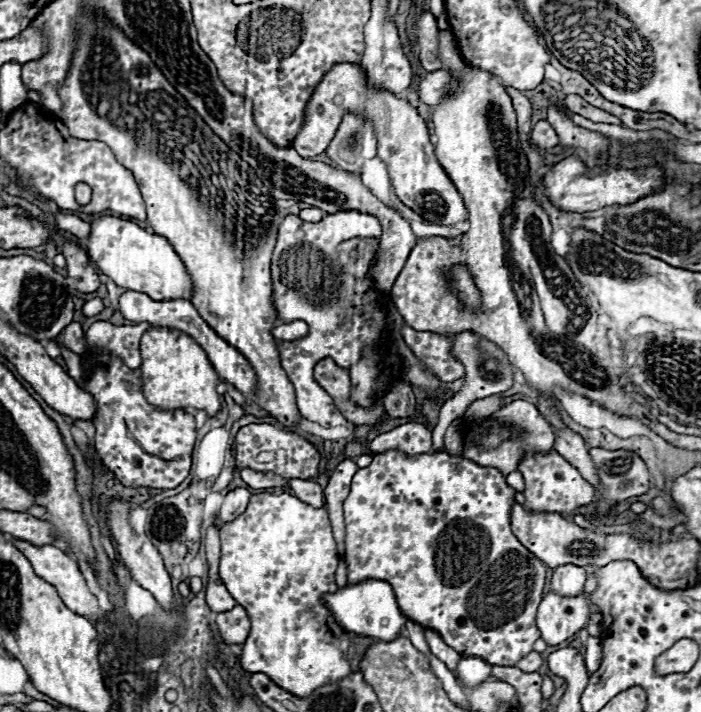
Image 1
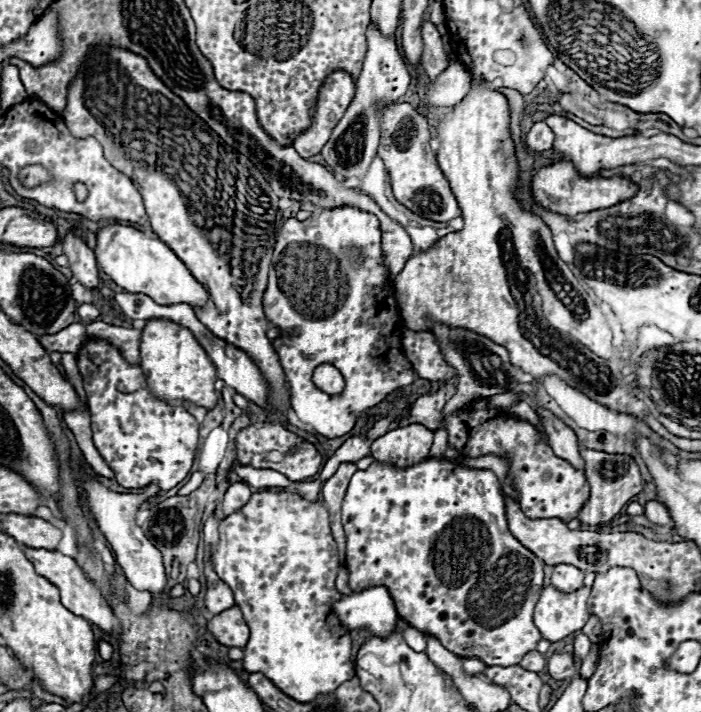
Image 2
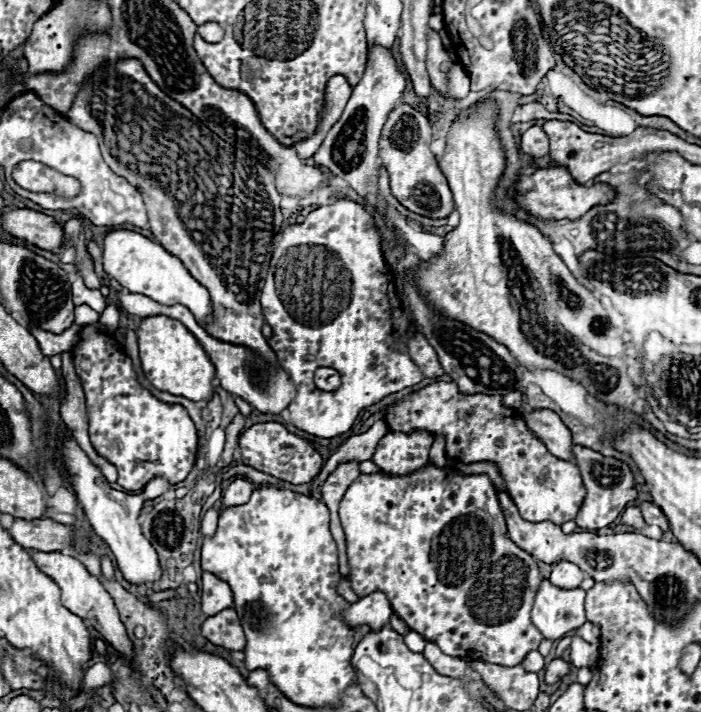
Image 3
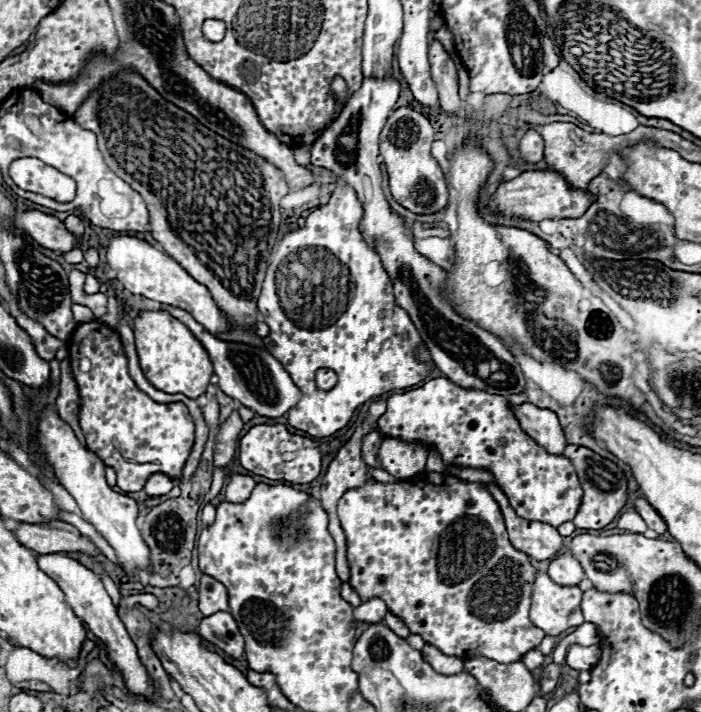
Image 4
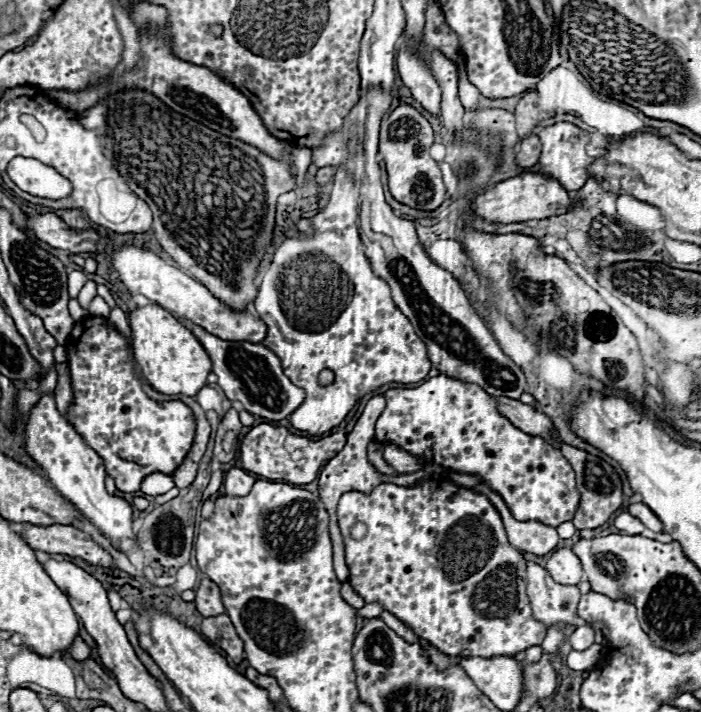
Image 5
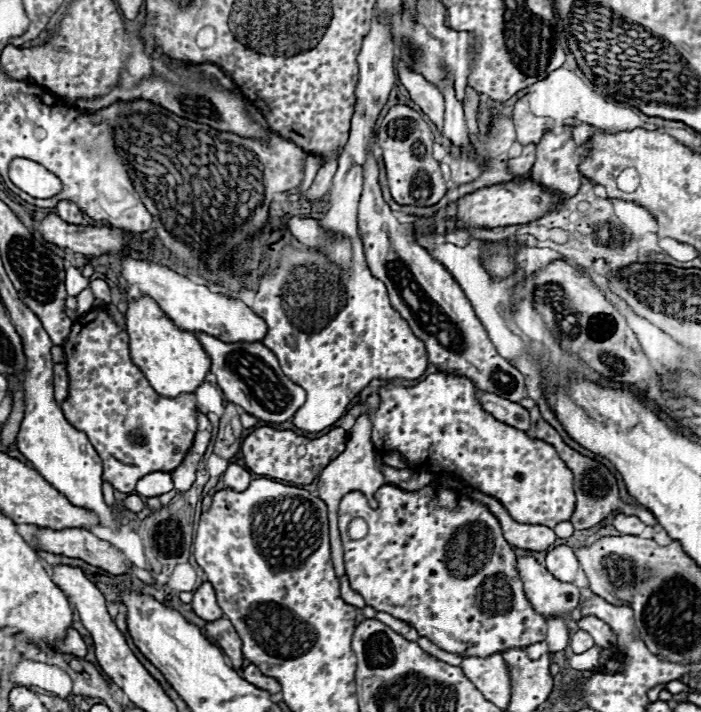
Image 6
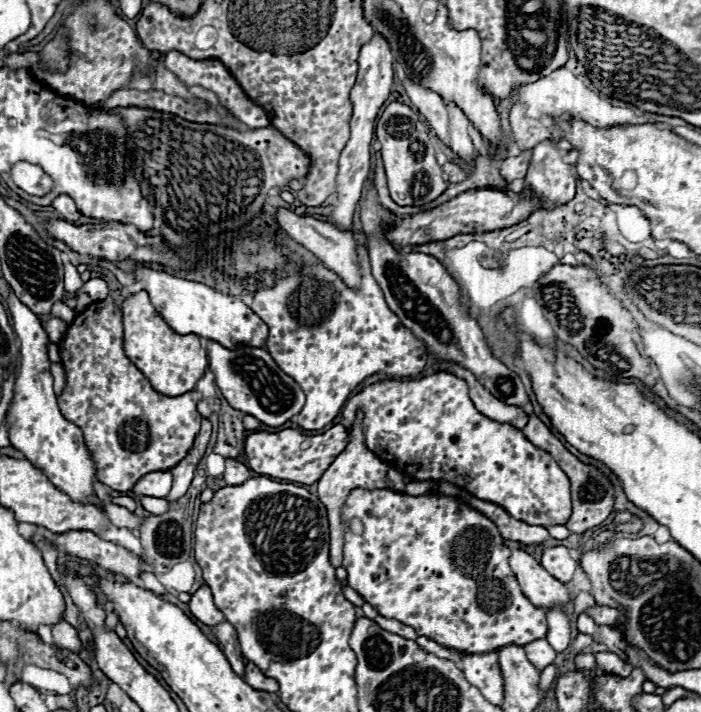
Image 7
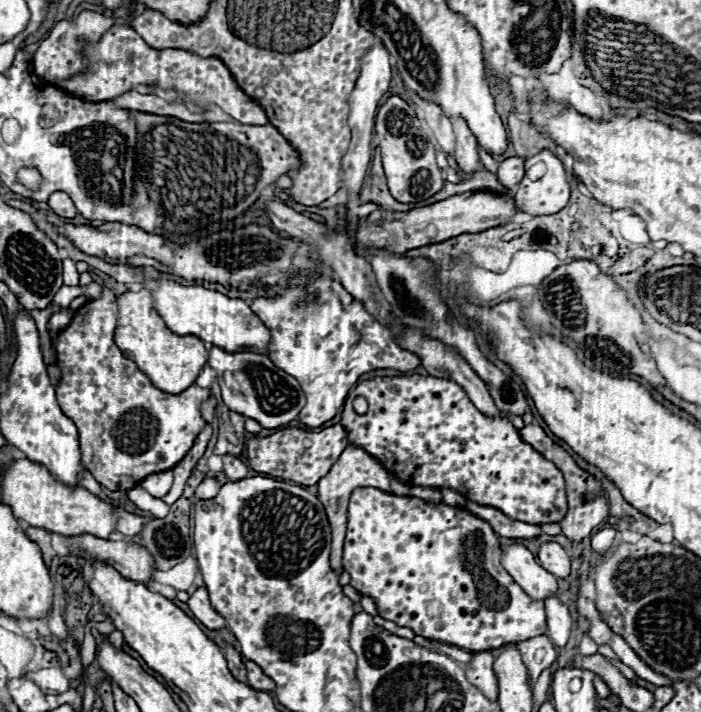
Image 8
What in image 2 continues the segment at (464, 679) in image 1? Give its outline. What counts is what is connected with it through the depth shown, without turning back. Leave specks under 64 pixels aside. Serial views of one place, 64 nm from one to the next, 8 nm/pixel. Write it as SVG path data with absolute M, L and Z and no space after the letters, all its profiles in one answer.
M464 658L462 666L464 666L464 672L468 676L480 676L486 670L486 664L482 660L478 660L478 658Z

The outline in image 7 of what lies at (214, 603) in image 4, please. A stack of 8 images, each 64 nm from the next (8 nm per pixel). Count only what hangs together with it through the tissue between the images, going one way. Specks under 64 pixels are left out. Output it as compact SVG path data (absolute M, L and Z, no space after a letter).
M206 584L192 594L192 600L188 604L190 604L192 614L200 622L204 622L208 626L214 626L218 622L224 622L224 614L220 614L220 610L216 608L214 598L212 598L212 592L210 592L210 588Z

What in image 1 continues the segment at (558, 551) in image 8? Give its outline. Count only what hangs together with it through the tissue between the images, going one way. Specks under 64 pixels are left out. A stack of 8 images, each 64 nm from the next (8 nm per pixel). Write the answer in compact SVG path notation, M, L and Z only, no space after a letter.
M564 564L554 570L550 588L560 596L580 596L584 594L584 582L586 582L586 570L582 566Z

